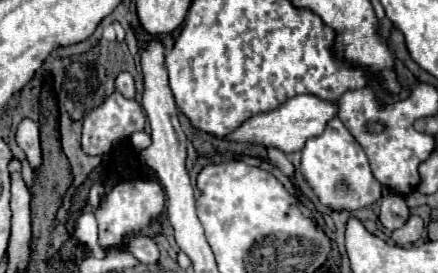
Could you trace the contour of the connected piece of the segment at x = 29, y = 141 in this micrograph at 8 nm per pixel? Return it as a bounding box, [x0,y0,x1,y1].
[16,118,42,170]

